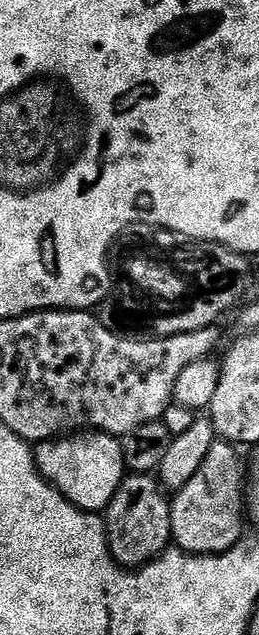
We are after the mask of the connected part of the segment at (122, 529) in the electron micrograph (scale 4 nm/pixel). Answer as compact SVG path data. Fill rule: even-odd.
M151 474L124 475L117 494L113 494L105 510L105 523L107 525L107 545L111 548L111 556L121 567L128 570L138 570L144 564L150 564L161 553L166 552L172 543L171 500L163 485Z

